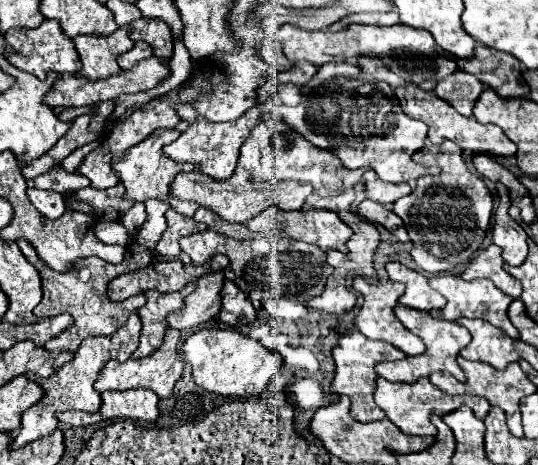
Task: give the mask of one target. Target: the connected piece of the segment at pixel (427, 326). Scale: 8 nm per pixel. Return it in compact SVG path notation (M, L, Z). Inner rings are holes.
M398 304L394 308L398 320L406 326L413 334L422 338L422 342L426 344L426 352L416 356L416 366L410 366L410 382L422 378L422 376L430 376L432 372L448 372L452 376L456 376L458 380L466 380L466 374L462 372L462 368L458 366L456 362L456 354L470 342L470 332L456 324L456 322L448 322L448 320L438 320L438 318L432 318L428 312L422 310L416 310L414 308L406 308L402 304Z

